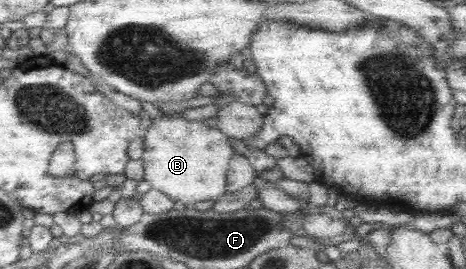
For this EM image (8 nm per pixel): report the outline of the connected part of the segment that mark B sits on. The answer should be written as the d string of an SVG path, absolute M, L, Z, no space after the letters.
M173 114L153 120L153 127L143 134L144 179L151 189L165 194L174 203L193 206L197 202L214 202L228 192L228 164L234 150L228 136L216 127L208 128L204 122L189 122Z

